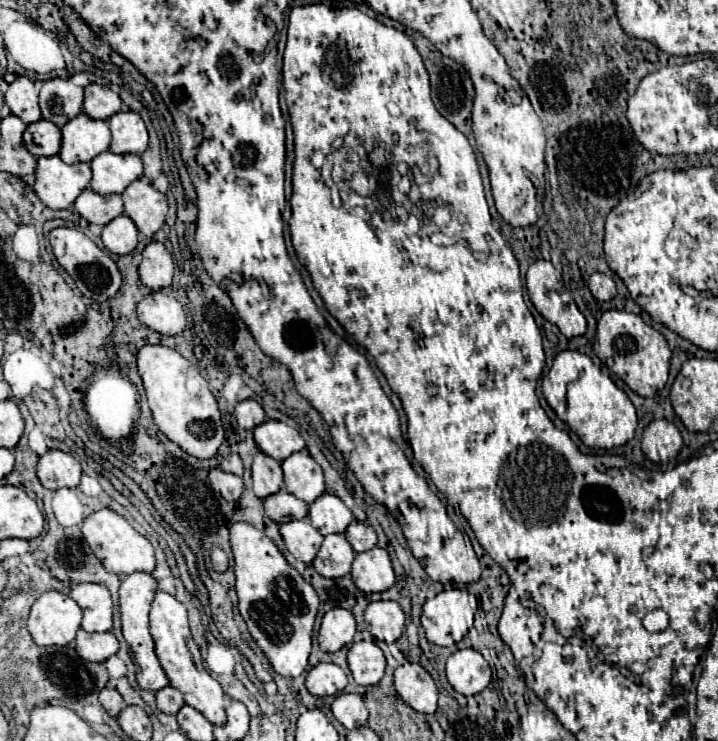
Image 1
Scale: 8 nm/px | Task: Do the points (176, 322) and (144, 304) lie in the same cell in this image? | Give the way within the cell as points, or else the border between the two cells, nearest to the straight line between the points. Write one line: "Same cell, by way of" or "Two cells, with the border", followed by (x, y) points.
Same cell, by way of (159, 311)

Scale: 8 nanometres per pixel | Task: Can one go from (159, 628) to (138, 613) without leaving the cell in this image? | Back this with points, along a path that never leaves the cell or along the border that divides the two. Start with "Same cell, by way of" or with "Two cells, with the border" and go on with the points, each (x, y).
Two cells, with the border (159, 591), (156, 592), (156, 597), (151, 605), (149, 623), (150, 634), (152, 634), (156, 647), (156, 654), (162, 668), (164, 668)

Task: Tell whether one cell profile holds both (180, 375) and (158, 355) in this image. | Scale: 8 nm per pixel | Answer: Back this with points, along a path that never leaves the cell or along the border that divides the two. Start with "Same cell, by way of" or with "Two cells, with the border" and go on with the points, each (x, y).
Same cell, by way of (166, 371)

